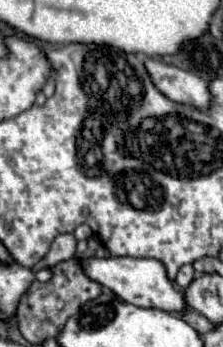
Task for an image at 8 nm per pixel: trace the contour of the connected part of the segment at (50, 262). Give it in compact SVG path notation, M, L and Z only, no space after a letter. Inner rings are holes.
M63 233L59 237L55 237L55 241L51 243L49 253L33 267L33 271L37 273L41 269L51 269L55 263L75 257L75 249L77 249L77 239L75 239L73 233Z

